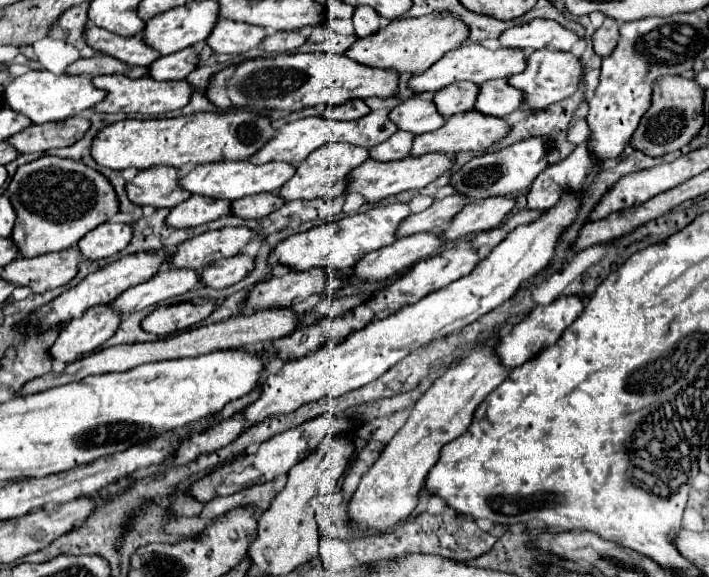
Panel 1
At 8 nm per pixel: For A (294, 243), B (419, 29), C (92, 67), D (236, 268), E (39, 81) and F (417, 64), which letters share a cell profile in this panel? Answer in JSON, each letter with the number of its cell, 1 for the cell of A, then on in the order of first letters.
{"A":1,"B":2,"C":3,"D":4,"E":5,"F":2}

